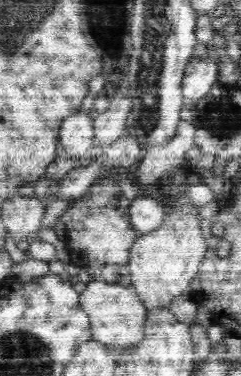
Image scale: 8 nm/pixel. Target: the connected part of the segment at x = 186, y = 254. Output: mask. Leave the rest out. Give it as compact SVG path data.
M177 174L173 176L171 184L177 192L177 206L171 208L169 214L165 214L163 224L153 232L141 235L131 244L129 254L129 272L131 284L137 291L141 301L145 303L148 312L153 307L166 307L184 293L189 293L189 286L192 278L195 278L199 270L200 262L207 252L207 245L204 241L205 235L199 232L199 220L197 210L191 203L191 199L183 196L183 190L187 184L183 182L185 176Z

